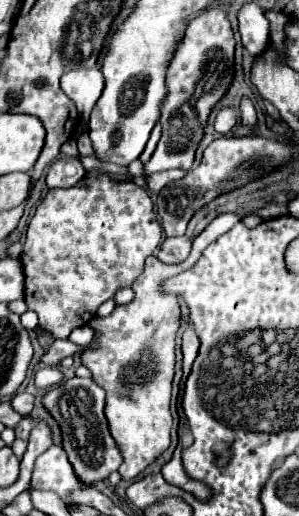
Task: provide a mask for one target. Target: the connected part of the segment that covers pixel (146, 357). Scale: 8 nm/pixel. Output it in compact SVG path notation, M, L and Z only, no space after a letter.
M234 213L218 215L196 239L190 257L178 265L166 265L158 257L148 257L144 273L134 281L134 299L128 305L118 305L112 315L96 317L90 327L94 329L94 345L80 357L82 365L92 371L92 379L106 391L106 419L110 433L122 453L118 473L122 479L136 479L156 457L170 445L170 391L174 379L174 349L176 333L180 329L178 297L164 293L162 283L186 269L190 269L202 251L230 227L240 221Z

